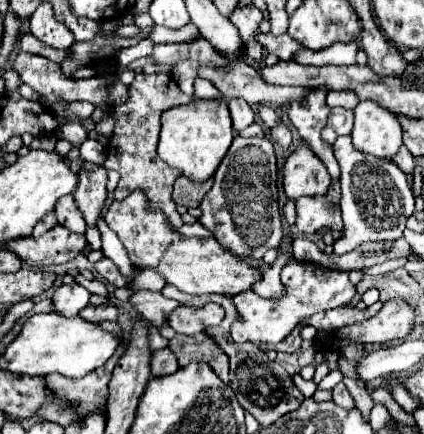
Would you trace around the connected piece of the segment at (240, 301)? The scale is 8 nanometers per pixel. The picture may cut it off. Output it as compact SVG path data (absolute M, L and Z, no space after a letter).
M290 260L282 268L280 278L286 288L286 294L282 298L262 298L254 292L242 292L232 298L236 312L238 312L238 320L234 320L234 324L230 328L234 342L252 342L256 346L278 344L304 318L308 318L316 312L344 306L356 294L356 288L354 288L354 284L350 284L346 272L330 272L328 268L316 268L316 264L304 264L298 260Z

